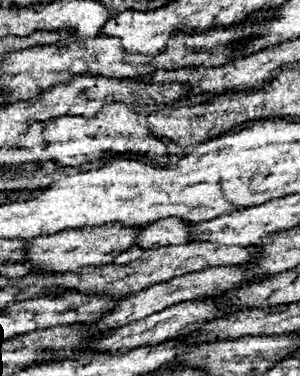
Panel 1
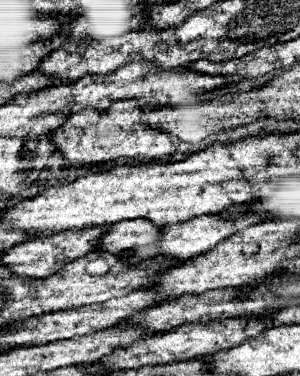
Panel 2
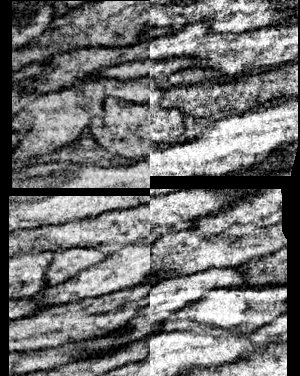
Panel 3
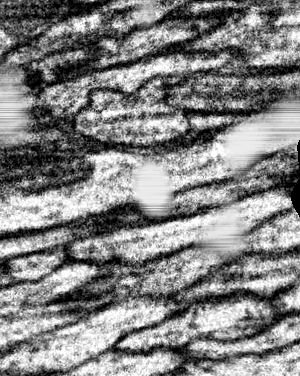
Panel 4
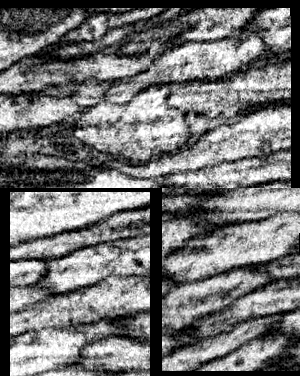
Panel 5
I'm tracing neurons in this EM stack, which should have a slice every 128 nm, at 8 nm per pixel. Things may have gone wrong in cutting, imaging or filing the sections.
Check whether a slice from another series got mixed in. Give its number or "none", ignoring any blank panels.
none

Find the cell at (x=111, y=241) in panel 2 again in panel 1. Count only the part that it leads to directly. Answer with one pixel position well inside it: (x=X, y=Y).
(x=167, y=232)

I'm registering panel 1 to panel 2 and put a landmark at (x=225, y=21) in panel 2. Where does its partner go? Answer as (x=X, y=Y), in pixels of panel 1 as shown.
(x=223, y=20)

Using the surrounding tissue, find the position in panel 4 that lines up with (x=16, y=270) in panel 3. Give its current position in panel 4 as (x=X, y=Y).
(x=2, y=265)

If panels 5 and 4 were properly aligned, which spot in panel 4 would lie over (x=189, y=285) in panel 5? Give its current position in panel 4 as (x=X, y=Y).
(x=175, y=288)

